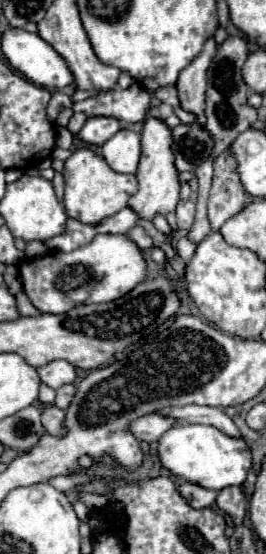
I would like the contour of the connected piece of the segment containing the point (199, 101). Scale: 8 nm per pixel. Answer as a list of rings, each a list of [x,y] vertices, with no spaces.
[[[208,42],[206,50],[180,74],[176,84],[180,108],[192,112],[196,116],[194,124],[198,124],[200,128],[206,126],[206,72],[214,52],[216,44]]]

